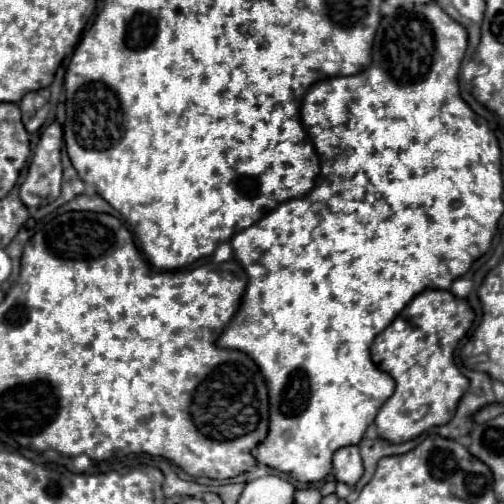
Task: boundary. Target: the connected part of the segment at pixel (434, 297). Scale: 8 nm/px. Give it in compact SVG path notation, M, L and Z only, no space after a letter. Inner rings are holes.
M427 289L417 295L383 333L377 335L371 345L373 361L395 379L395 393L385 401L375 419L377 431L383 439L403 443L453 417L461 395L469 387L469 379L457 369L453 353L473 321L475 311L467 299L459 299L451 291Z

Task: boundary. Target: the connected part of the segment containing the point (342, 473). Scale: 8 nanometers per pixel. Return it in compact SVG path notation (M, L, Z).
M357 445L341 447L341 449L335 451L331 475L337 481L343 481L343 483L347 483L351 487L361 479L361 475L363 475L363 463L361 463L361 453L359 453Z

